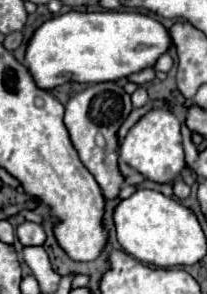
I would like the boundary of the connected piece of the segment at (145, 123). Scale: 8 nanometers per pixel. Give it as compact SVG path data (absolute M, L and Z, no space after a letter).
M156 107L142 115L124 137L120 145L120 159L138 173L142 173L146 179L158 183L172 183L172 179L176 179L184 167L180 119L172 111L164 111L164 107Z

